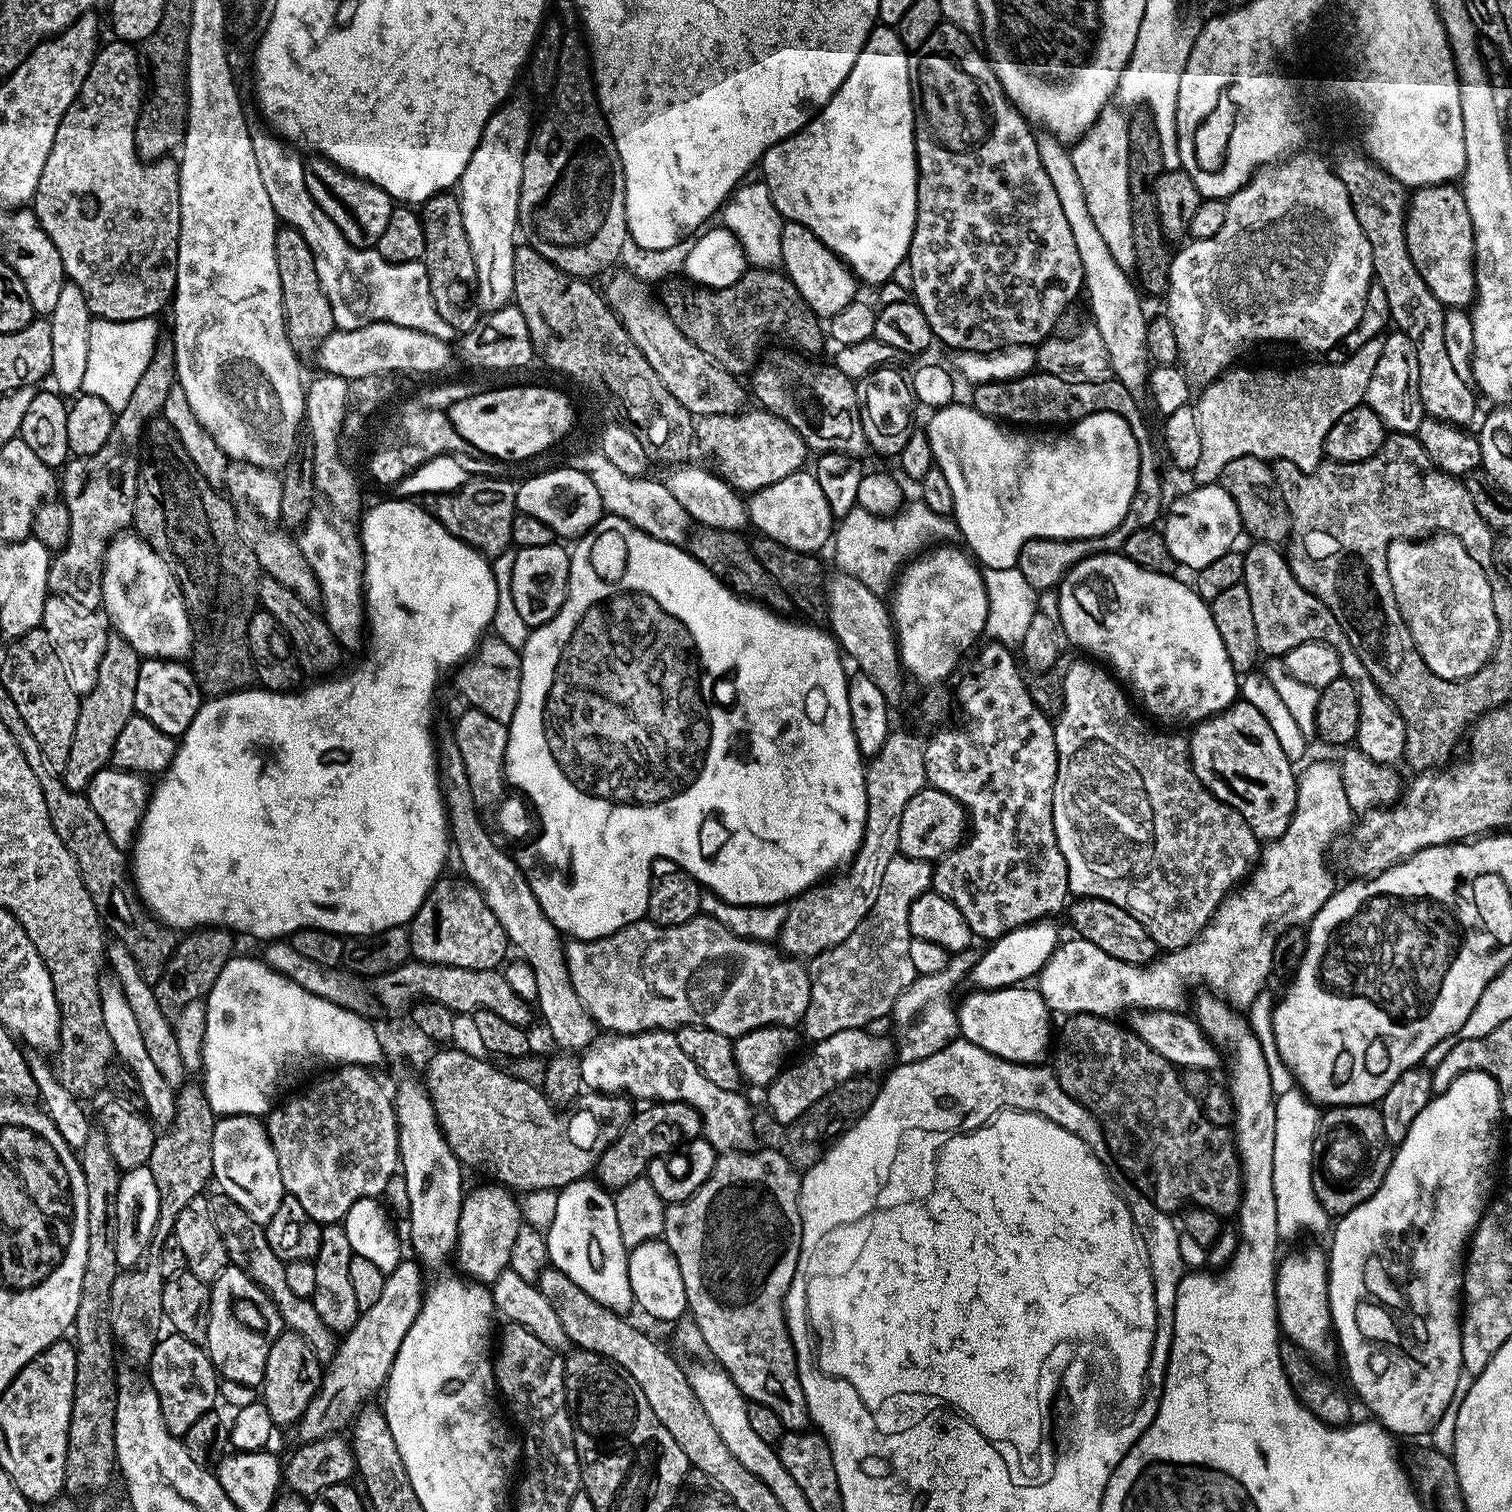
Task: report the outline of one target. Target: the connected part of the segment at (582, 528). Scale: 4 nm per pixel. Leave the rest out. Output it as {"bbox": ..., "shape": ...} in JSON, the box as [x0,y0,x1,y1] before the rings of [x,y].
{"bbox":[517,466,605,538],"shape":[[[575,466],[556,468],[553,472],[532,476],[528,484],[532,488],[517,487],[517,509],[552,525],[552,531],[557,537],[579,538],[585,532],[595,528],[601,516],[605,515],[604,503],[598,494],[598,486],[594,486],[594,482],[590,482],[586,473]]]}

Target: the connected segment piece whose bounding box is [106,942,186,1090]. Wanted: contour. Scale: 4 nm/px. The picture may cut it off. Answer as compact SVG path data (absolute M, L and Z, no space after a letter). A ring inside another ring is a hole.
M112 942L107 945L106 964L107 967L108 964L112 967L111 975L122 986L122 994L126 994L126 1002L130 1006L130 1011L134 1013L135 1020L138 1021L142 1043L146 1046L150 1059L154 1061L154 1067L162 1073L162 1078L166 1078L171 1088L179 1089L186 1080L182 1054L178 1054L178 1038L173 1021L166 1014L162 1014L162 1006L158 1006L155 987L145 978L134 954L130 954L130 950L126 950L126 946L122 943Z

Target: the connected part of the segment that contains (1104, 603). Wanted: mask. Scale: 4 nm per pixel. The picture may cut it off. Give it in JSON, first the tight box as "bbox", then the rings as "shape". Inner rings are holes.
{"bbox":[1058,551,1238,724],"shape":[[[1123,551],[1094,553],[1094,555],[1088,556],[1084,560],[1078,561],[1065,573],[1063,580],[1059,584],[1058,593],[1060,593],[1058,619],[1060,627],[1064,629],[1065,641],[1069,645],[1072,643],[1074,647],[1081,648],[1084,651],[1081,653],[1087,654],[1089,657],[1095,658],[1097,661],[1107,665],[1123,681],[1127,691],[1133,697],[1136,695],[1144,699],[1144,708],[1150,715],[1157,716],[1160,720],[1169,720],[1172,724],[1184,724],[1187,720],[1199,722],[1208,719],[1210,716],[1215,716],[1223,708],[1229,708],[1237,699],[1236,680],[1238,680],[1238,674],[1230,666],[1230,658],[1226,658],[1226,646],[1222,646],[1222,637],[1218,635],[1218,626],[1214,626],[1214,618],[1212,617],[1209,601],[1201,599],[1195,587],[1188,585],[1187,588],[1180,581],[1180,578],[1158,574],[1154,570],[1146,570],[1142,566],[1138,566],[1138,562],[1126,558]]]}

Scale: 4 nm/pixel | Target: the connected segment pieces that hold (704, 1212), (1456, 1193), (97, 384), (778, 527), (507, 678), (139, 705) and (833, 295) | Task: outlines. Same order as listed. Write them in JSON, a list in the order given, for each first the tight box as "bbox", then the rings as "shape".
[{"bbox":[663,1146,810,1430],"shape":[[[768,1146],[761,1147],[759,1150],[749,1150],[747,1152],[726,1152],[716,1157],[716,1165],[710,1174],[710,1178],[702,1187],[688,1200],[680,1204],[668,1204],[664,1210],[664,1234],[663,1239],[670,1246],[678,1266],[682,1270],[682,1278],[686,1286],[688,1295],[688,1312],[691,1319],[696,1321],[700,1328],[700,1333],[704,1339],[704,1348],[712,1351],[711,1359],[718,1362],[719,1367],[727,1372],[728,1377],[742,1390],[744,1399],[762,1406],[770,1406],[782,1418],[785,1429],[804,1430],[809,1427],[810,1417],[808,1414],[808,1399],[802,1390],[800,1375],[796,1373],[796,1351],[792,1345],[792,1339],[788,1333],[788,1321],[784,1319],[784,1299],[788,1293],[790,1282],[798,1274],[799,1266],[802,1264],[802,1234],[804,1233],[804,1223],[800,1217],[800,1212],[792,1212],[792,1208],[800,1208],[800,1204],[792,1204],[792,1196],[800,1196],[801,1173],[788,1172],[788,1167],[792,1163],[784,1157],[783,1151],[777,1150],[773,1156],[768,1156]]]},{"bbox":[1327,1072,1502,1437],"shape":[[[1464,1072],[1458,1078],[1454,1078],[1448,1089],[1445,1092],[1435,1093],[1431,1102],[1422,1110],[1422,1114],[1418,1114],[1418,1118],[1414,1118],[1414,1122],[1410,1122],[1410,1134],[1406,1134],[1404,1141],[1393,1151],[1390,1166],[1375,1194],[1366,1202],[1359,1204],[1354,1210],[1339,1217],[1330,1232],[1332,1252],[1330,1248],[1327,1253],[1328,1305],[1332,1315],[1334,1336],[1338,1341],[1338,1352],[1342,1360],[1344,1356],[1344,1364],[1348,1367],[1348,1380],[1352,1383],[1353,1388],[1351,1391],[1353,1393],[1356,1391],[1360,1395],[1361,1402],[1376,1415],[1373,1417],[1397,1437],[1420,1436],[1423,1432],[1430,1431],[1447,1414],[1448,1407],[1450,1407],[1450,1412],[1461,1391],[1460,1376],[1462,1377],[1464,1363],[1462,1362],[1460,1315],[1466,1249],[1469,1247],[1472,1233],[1480,1225],[1480,1217],[1484,1215],[1490,1203],[1490,1197],[1493,1195],[1492,1171],[1495,1170],[1496,1163],[1500,1160],[1500,1122],[1502,1123],[1500,1087],[1493,1076],[1485,1072]]]},{"bbox":[82,319,161,414],"shape":[[[93,319],[90,326],[90,350],[86,353],[86,378],[82,389],[89,396],[102,398],[115,414],[123,410],[134,394],[134,386],[146,368],[161,339],[160,328],[155,319],[147,320],[101,320]]]},{"bbox":[746,470,834,554],"shape":[[[801,470],[782,482],[759,488],[747,497],[746,503],[751,527],[756,527],[759,535],[769,536],[794,551],[816,554],[827,540],[829,543],[833,539],[834,517],[830,502],[826,502],[826,494],[822,494],[822,486],[818,486],[811,471]]]},{"bbox":[456,634,522,724],"shape":[[[495,634],[485,635],[476,645],[475,652],[459,665],[456,674],[456,688],[468,699],[471,707],[482,710],[482,714],[490,714],[490,718],[498,718],[498,722],[503,724],[511,722],[518,706],[522,682],[520,652],[517,649],[506,646],[506,642],[502,642]]]},{"bbox":[134,659,202,738],"shape":[[[145,659],[138,670],[138,690],[134,690],[135,715],[146,718],[166,734],[180,738],[194,722],[202,703],[196,673],[178,660]]]},{"bbox":[781,221,860,320],"shape":[[[785,221],[782,230],[782,256],[781,263],[785,273],[790,276],[812,312],[821,320],[831,320],[834,314],[838,314],[852,300],[857,299],[860,284],[855,273],[808,227]]]}]

